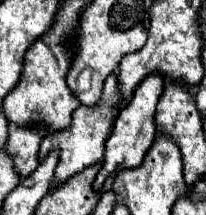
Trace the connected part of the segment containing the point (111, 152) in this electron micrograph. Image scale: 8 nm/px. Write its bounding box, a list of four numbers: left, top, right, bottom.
[96,74,164,190]

